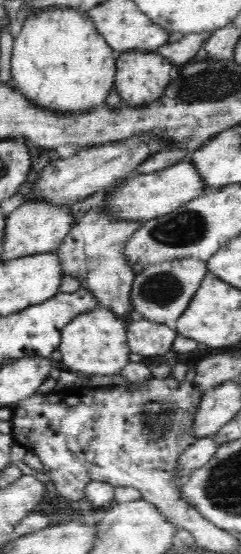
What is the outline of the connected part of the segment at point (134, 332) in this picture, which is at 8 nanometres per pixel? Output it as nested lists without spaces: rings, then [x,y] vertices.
[[[134,318],[126,327],[126,335],[132,353],[143,357],[157,357],[173,349],[172,343],[177,332],[167,324]]]

